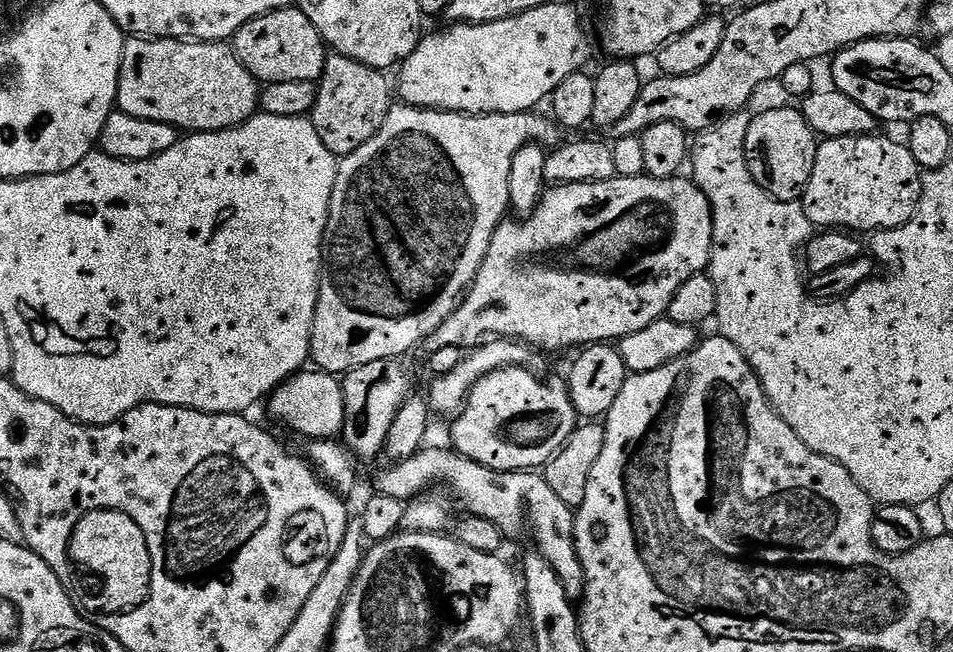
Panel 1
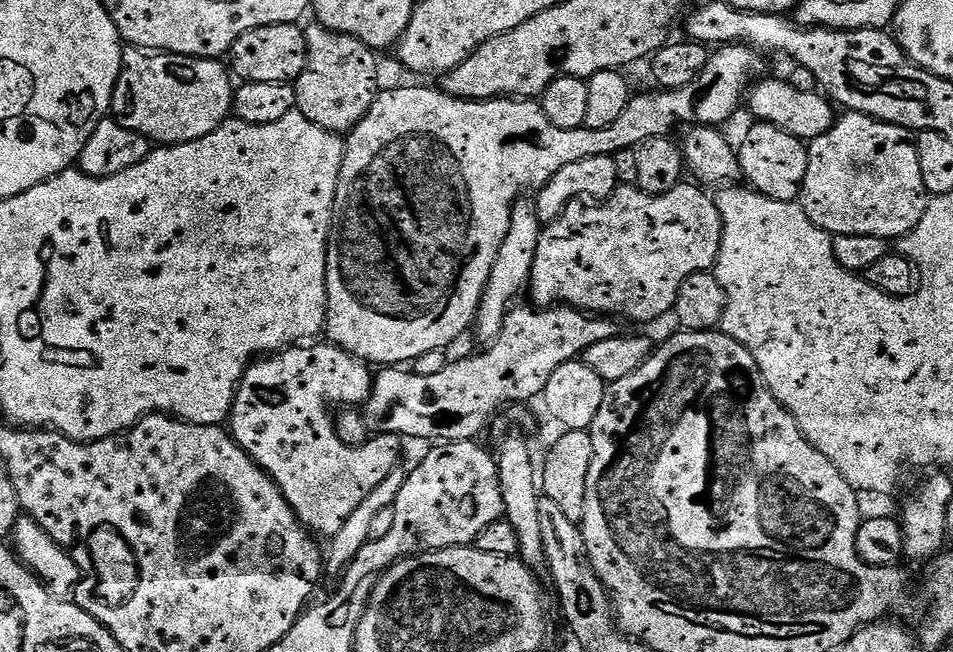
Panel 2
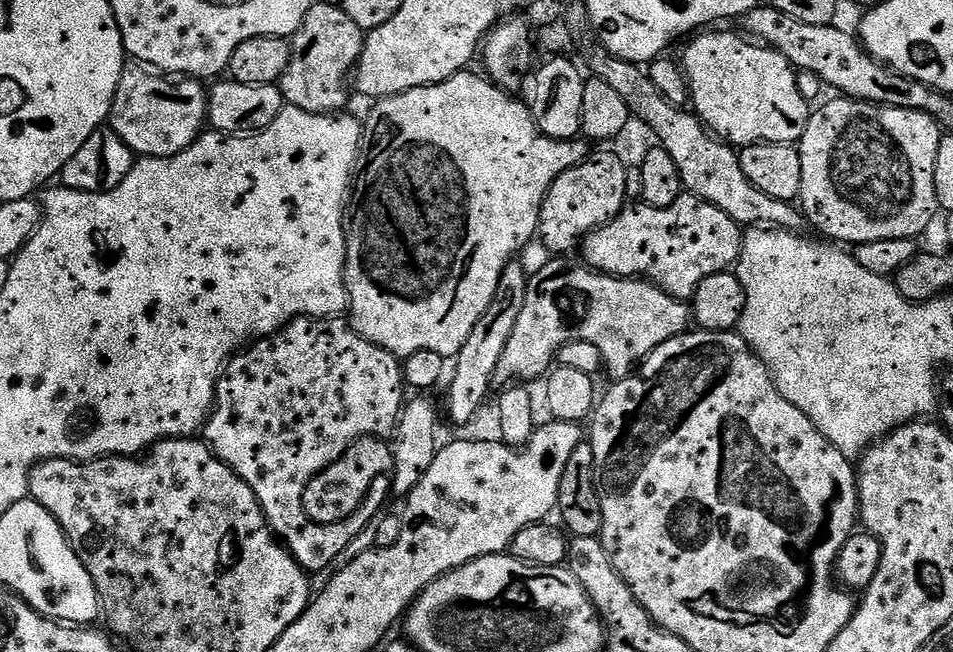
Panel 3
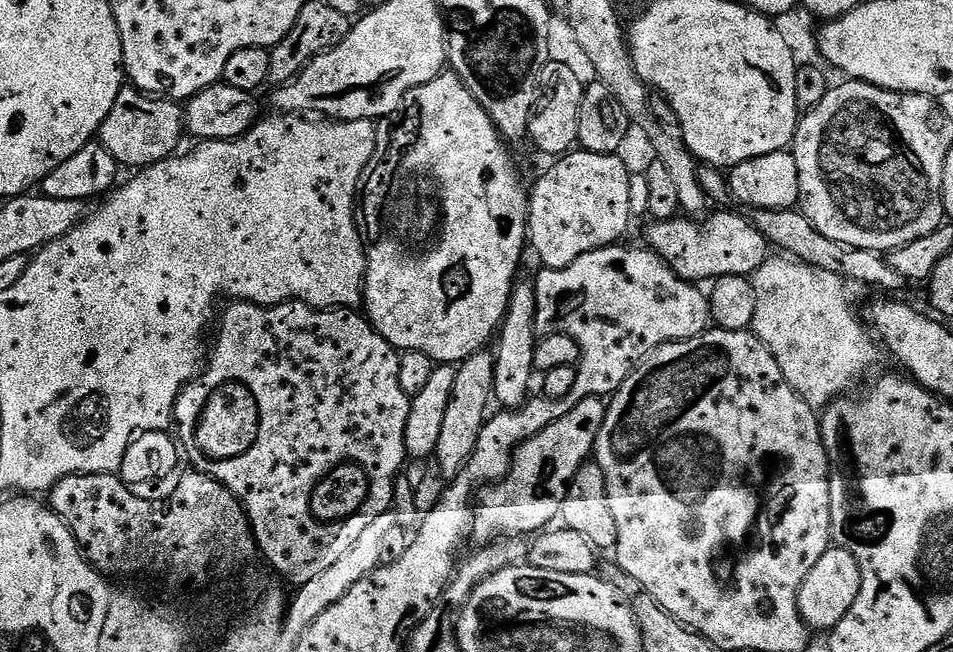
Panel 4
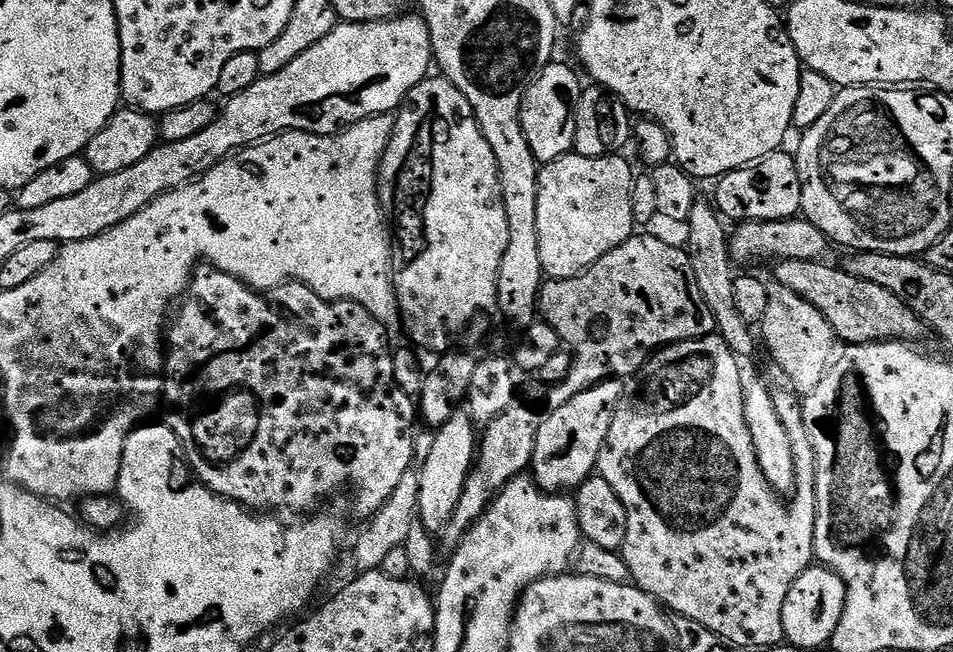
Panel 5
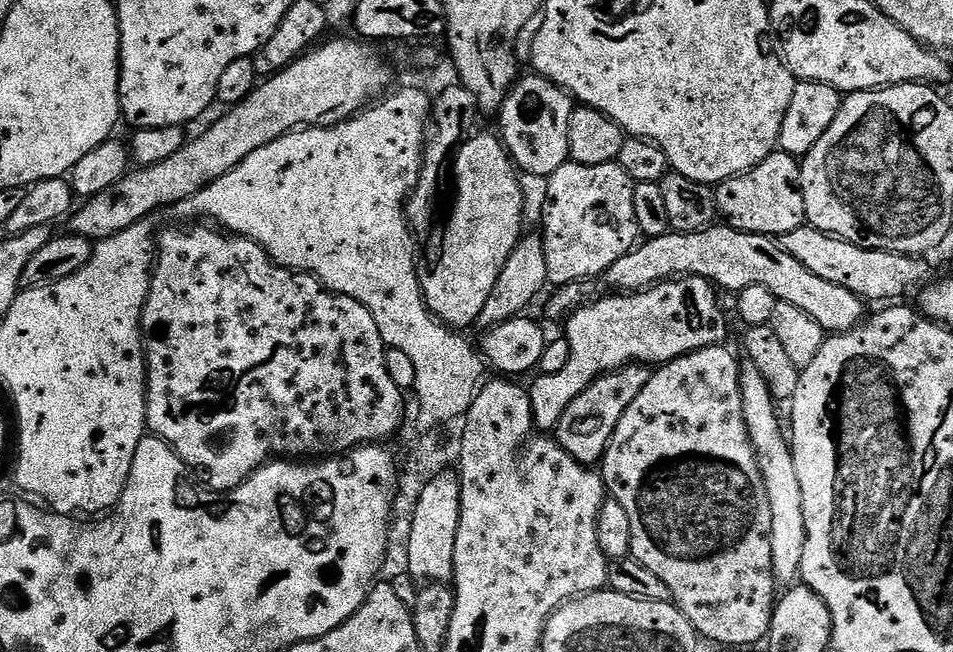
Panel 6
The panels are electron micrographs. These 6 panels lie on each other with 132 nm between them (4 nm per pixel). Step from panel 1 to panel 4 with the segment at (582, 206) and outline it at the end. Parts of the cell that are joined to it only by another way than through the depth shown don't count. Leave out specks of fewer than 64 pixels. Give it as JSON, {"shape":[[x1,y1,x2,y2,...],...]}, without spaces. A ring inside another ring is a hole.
{"shape":[[715,212,703,222,677,218,649,223,647,247,657,252,683,280,712,282,721,276,751,277,769,259,767,236,749,217,747,220,736,212]]}

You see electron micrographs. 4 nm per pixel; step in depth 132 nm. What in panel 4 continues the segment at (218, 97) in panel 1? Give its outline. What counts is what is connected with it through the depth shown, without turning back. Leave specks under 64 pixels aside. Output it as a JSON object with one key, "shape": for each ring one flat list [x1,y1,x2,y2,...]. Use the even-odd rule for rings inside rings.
{"shape":[[125,86,120,89,110,114,106,114,98,140,110,150,117,165,124,167,125,164,131,170,139,170,169,159,179,149,176,147,180,144,180,135,183,137,185,132,184,114,177,101,150,96,139,88]]}

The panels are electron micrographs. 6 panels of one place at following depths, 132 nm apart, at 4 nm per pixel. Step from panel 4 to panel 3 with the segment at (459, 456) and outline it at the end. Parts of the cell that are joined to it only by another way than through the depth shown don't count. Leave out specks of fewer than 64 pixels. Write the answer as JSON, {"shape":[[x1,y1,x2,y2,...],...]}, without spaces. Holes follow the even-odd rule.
{"shape":[[514,259,502,270,502,278,498,282,498,290,494,294,494,302,478,318,478,326,470,330,470,338,466,338,466,346,454,357,456,369,451,369,452,385,448,388,448,416,456,424,468,424,480,412,488,391,493,391,493,378,498,367,498,360,506,344,510,342,510,334,514,331,514,325,518,323,518,314,522,312,522,306,526,306,528,297,529,273,524,273,519,259]]}

